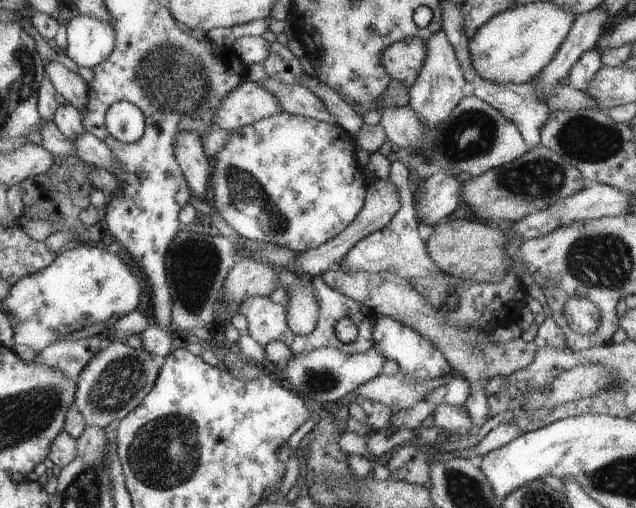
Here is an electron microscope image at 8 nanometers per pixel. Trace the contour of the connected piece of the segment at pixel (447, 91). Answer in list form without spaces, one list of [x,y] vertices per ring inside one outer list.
[[[443,29],[431,34],[424,42],[427,50],[426,58],[418,71],[416,80],[408,89],[408,105],[418,113],[419,119],[422,119],[430,130],[436,125],[442,124],[457,107],[457,104],[464,97],[462,86],[464,86],[466,80],[459,58],[456,56],[454,47]]]

